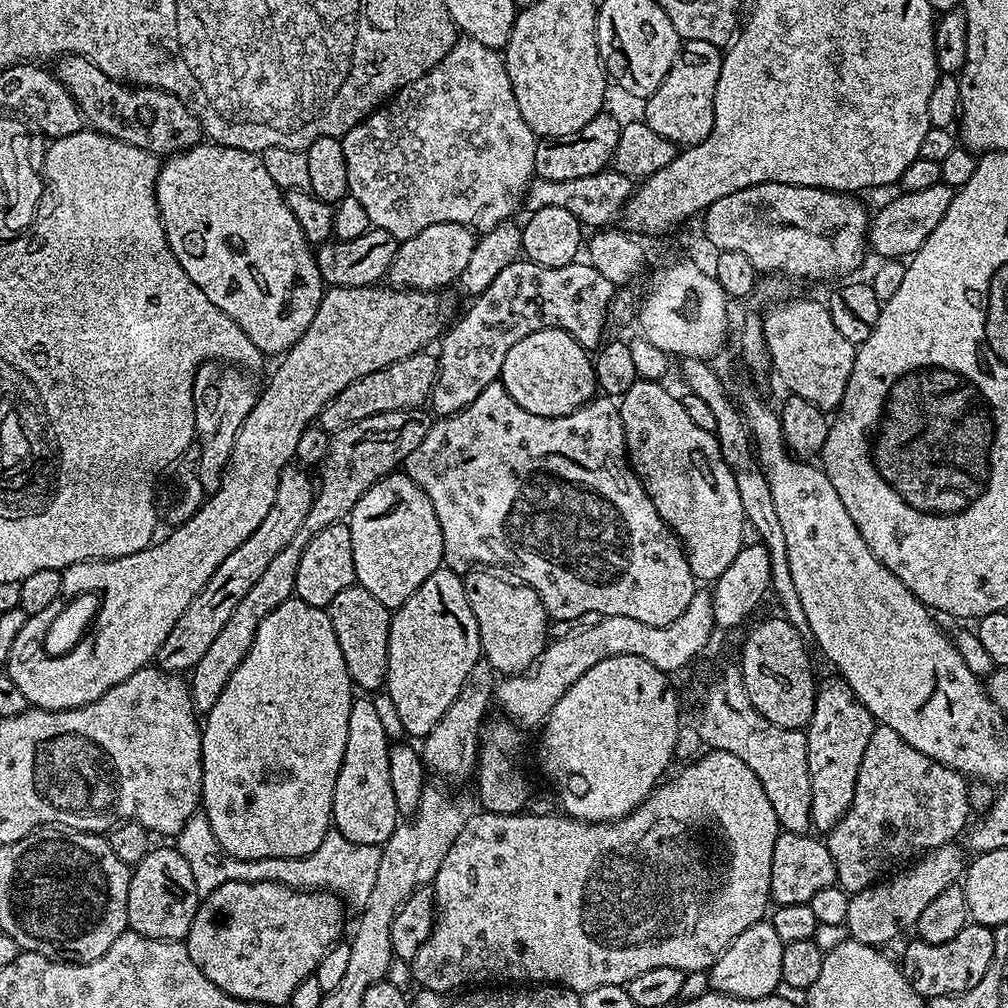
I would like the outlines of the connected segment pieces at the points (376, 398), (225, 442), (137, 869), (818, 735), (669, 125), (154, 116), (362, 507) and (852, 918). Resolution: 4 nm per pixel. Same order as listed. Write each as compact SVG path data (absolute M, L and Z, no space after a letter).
M431 351L415 352L382 370L374 370L374 374L366 374L358 378L358 382L350 382L342 394L330 398L318 417L318 427L326 433L333 433L353 426L364 418L376 414L387 414L391 411L419 409L429 403L432 387L438 374L438 360Z
M209 362L200 366L192 383L196 423L194 440L200 445L200 456L196 459L198 479L208 494L218 490L224 467L230 458L230 450L234 450L234 438L242 422L246 422L246 414L250 414L258 395L258 388L244 376L247 375L231 364Z
M175 846L168 848L153 847L131 869L130 894L128 895L128 927L131 931L142 934L146 938L158 938L159 940L179 940L183 941L187 937L190 926L194 922L194 914L200 908L202 894L198 886L194 886L194 873L190 870L190 865L186 863L186 858Z
M831 674L819 681L814 702L814 714L806 729L806 762L810 762L810 818L812 828L817 833L831 832L836 823L850 810L850 802L854 802L854 786L858 782L858 766L862 766L862 754L866 754L866 745L870 743L870 734L874 734L877 722L862 706L862 702L850 690L850 686L839 674Z
M697 40L683 41L674 66L670 66L662 86L658 86L658 90L654 90L654 94L643 101L642 119L650 126L650 130L670 138L670 142L678 146L691 146L705 140L714 126L714 90L718 90L718 74L722 70L723 61L724 57L717 45Z
M61 56L54 73L80 108L83 123L91 131L138 146L157 158L167 158L201 143L200 119L174 94L157 88L137 88L112 80L98 66L81 56Z
M395 470L374 482L360 498L358 498L351 515L346 520L350 530L350 542L354 542L354 570L356 584L370 590L382 606L390 610L398 609L430 574L434 574L444 564L444 547L442 546L442 526L438 526L438 514L434 514L434 506L430 506L430 498L403 471Z
M953 842L925 852L915 862L897 871L887 882L877 882L850 896L850 910L846 910L843 927L853 940L873 946L885 946L896 940L904 931L915 929L918 918L926 906L942 890L953 887L966 871L965 861L960 861L959 843Z

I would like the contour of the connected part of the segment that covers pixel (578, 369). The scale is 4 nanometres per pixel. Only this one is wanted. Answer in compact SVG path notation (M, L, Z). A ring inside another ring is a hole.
M543 328L534 334L526 334L522 342L517 342L506 354L506 362L502 362L499 383L522 406L522 410L530 410L530 414L539 416L569 416L574 410L588 403L597 395L596 375L592 365L593 357L589 349L580 345L570 333L563 332L560 328Z

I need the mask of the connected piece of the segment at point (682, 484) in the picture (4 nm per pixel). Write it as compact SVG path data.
M637 378L634 386L630 386L630 390L619 397L628 459L636 475L644 483L650 502L654 502L654 510L658 510L658 514L672 527L672 531L684 545L690 570L697 581L715 582L726 570L726 566L730 566L730 562L738 558L738 550L746 543L746 521L742 502L738 499L738 486L734 482L734 474L730 474L730 466L726 466L722 458L715 435L702 430L702 426L697 426L690 414L686 414L683 399L667 392L664 386L654 380Z

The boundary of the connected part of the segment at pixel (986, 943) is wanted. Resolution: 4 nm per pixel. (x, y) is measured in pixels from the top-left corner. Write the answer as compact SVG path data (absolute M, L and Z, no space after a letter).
M969 922L950 942L931 944L919 938L904 948L902 967L904 976L925 998L934 996L957 996L982 982L986 970L990 966L990 958L994 958L994 931L984 924Z

